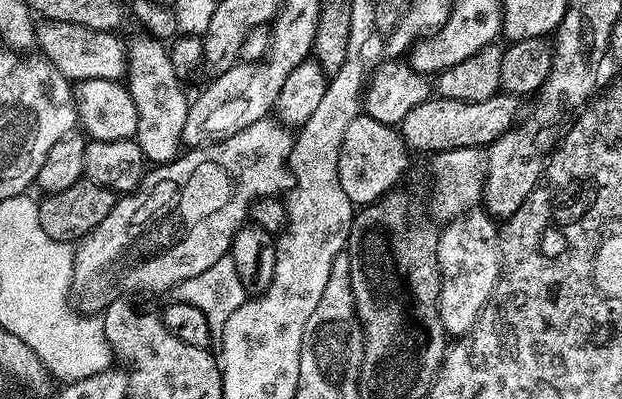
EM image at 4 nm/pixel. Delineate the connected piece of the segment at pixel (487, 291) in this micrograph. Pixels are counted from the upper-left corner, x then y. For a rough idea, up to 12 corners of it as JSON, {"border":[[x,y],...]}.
{"border":[[484,208],[441,230],[439,319],[473,329],[501,280],[499,225]]}

